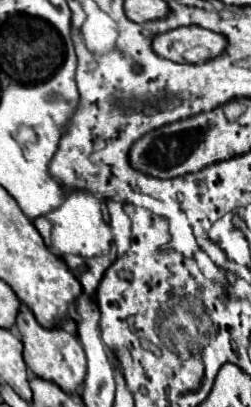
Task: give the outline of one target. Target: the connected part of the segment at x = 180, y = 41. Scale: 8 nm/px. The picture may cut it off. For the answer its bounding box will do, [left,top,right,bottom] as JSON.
[151,25,227,63]

